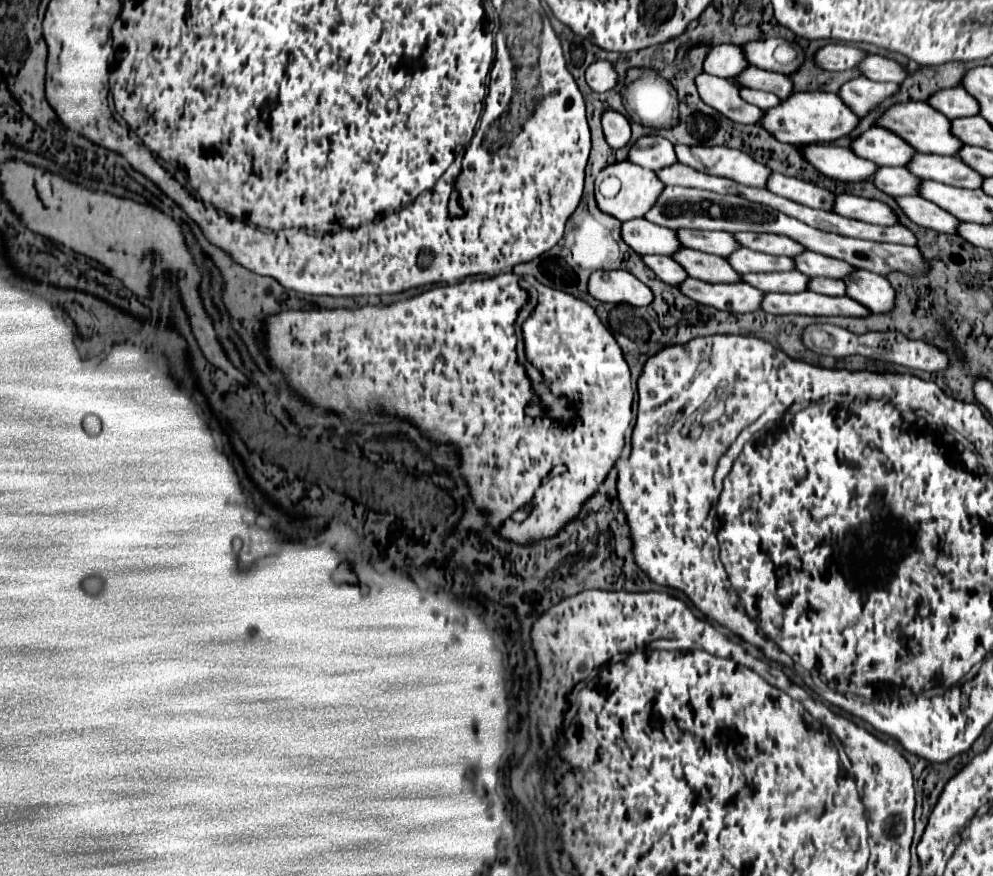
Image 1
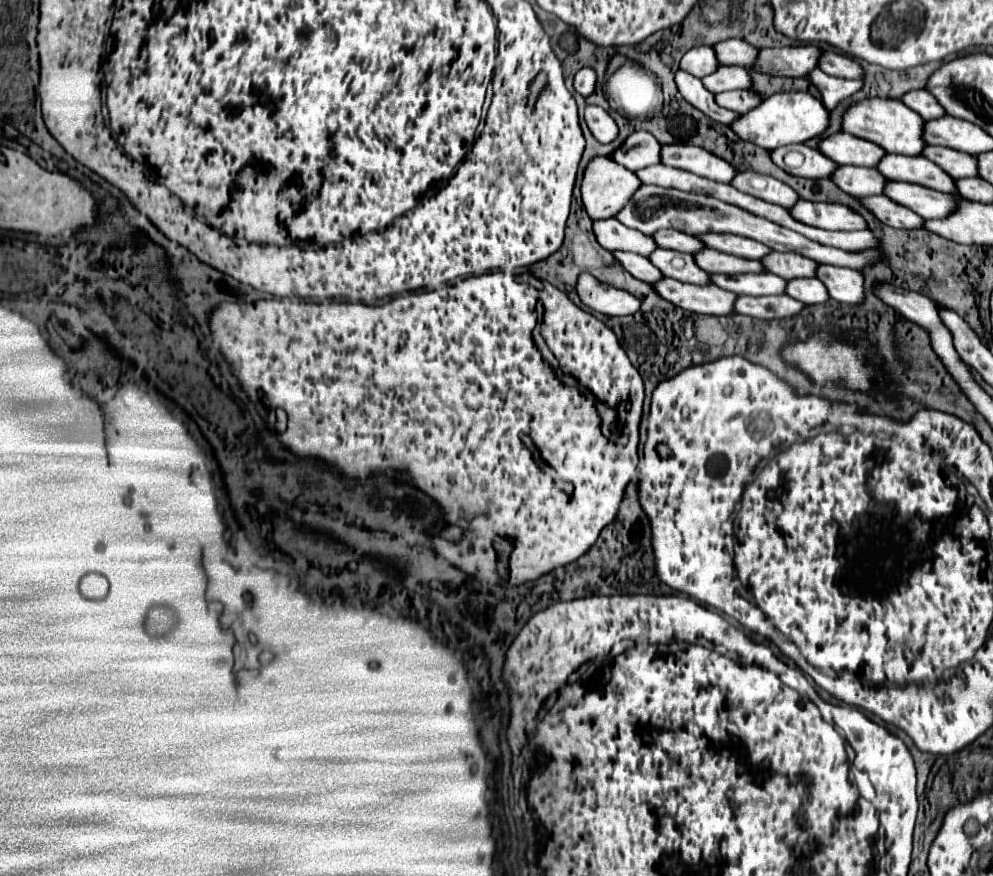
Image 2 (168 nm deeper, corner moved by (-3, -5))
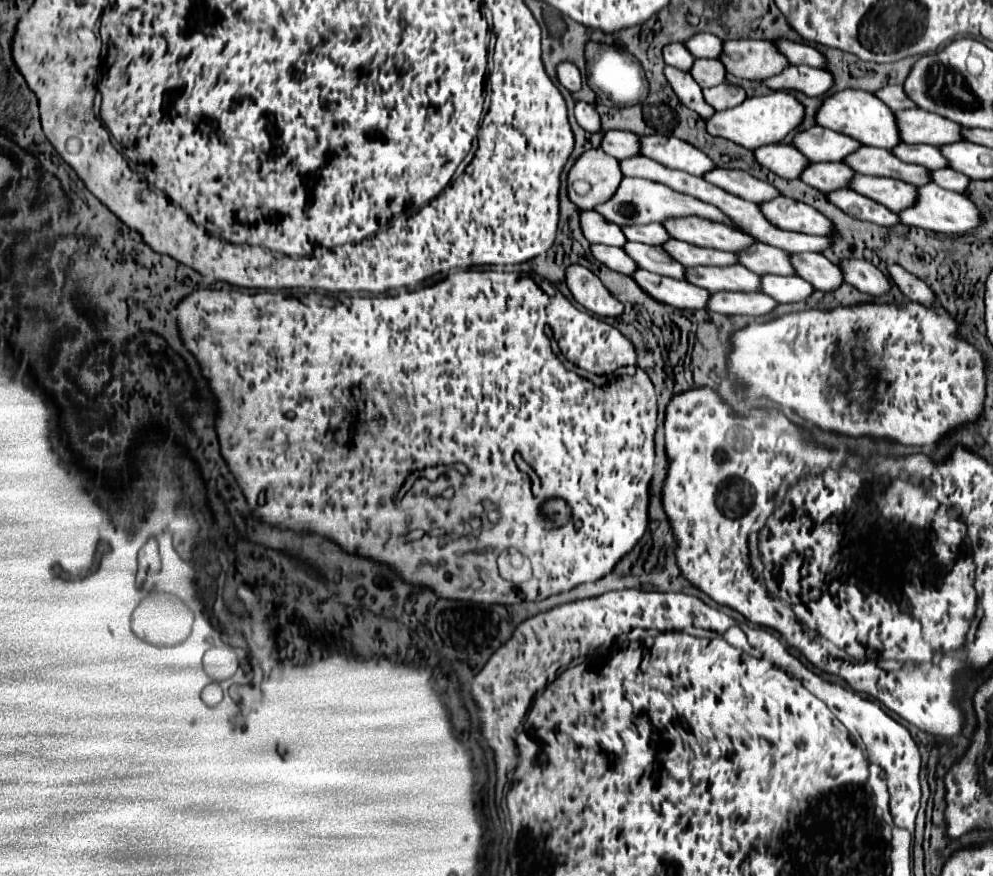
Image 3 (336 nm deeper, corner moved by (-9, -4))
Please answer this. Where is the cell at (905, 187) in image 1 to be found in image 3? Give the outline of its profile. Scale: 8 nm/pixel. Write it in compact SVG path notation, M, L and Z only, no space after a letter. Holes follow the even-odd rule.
M821 162L821 164L813 164L809 170L805 170L805 174L801 174L803 182L809 182L809 186L817 186L817 190L821 192L833 192L833 190L841 190L841 188L849 188L851 180L857 176L857 172L853 168L849 168L845 162Z

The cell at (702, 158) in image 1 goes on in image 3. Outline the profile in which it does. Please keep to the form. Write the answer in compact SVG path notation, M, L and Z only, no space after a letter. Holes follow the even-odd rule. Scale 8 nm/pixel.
M663 134L645 136L645 154L643 156L655 158L663 166L683 170L683 172L689 172L695 176L705 176L707 172L717 168L717 164L713 164L713 160L705 152L697 150L689 142L681 142L679 138L663 136Z

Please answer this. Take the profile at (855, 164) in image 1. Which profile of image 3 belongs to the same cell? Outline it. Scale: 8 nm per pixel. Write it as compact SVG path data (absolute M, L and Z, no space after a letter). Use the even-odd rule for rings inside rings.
M773 144L773 146L761 146L755 150L757 162L761 166L769 168L771 172L779 174L781 178L793 180L803 174L805 168L811 166L805 154L801 154L795 146L791 144Z

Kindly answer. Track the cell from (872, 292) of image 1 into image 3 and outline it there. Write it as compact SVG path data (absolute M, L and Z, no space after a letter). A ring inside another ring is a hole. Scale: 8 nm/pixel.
M793 254L797 276L811 282L817 290L833 292L843 284L843 272L823 254Z

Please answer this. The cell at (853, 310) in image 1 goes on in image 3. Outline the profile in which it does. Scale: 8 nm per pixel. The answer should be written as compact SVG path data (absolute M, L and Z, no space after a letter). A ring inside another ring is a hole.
M715 292L709 298L707 310L719 314L743 314L743 316L765 316L777 308L777 300L757 292Z

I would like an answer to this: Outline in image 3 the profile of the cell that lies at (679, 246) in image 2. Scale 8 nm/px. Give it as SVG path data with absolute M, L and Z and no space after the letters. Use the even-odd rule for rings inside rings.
M649 224L649 226L625 226L625 236L629 242L643 242L651 246L661 246L671 240L671 234L665 230L663 224Z

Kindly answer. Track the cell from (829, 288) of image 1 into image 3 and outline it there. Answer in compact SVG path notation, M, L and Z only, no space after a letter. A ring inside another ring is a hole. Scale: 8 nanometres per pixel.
M767 274L765 278L765 294L771 298L777 298L777 302L787 304L787 302L803 302L807 300L815 288L803 280L801 276L773 276Z

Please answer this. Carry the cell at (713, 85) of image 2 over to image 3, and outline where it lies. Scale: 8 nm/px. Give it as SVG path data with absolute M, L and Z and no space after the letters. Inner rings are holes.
M697 60L693 64L691 76L701 88L713 88L727 80L727 70L721 60Z

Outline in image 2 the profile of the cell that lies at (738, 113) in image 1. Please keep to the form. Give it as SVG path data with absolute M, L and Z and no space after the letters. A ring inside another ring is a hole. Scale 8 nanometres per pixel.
M677 71L675 85L677 85L679 93L683 95L683 99L687 99L687 103L691 103L699 111L703 111L709 119L715 119L717 123L729 125L731 121L735 121L739 117L739 113L735 113L735 111L727 111L727 109L719 107L713 99L715 95L711 91L707 91L697 77L687 75L685 71Z

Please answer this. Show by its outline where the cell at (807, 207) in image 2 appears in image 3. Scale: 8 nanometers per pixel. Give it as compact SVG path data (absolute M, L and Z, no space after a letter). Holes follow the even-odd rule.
M779 196L773 202L763 202L761 208L765 210L765 218L783 230L801 230L805 234L835 234L835 224L821 214L817 208Z

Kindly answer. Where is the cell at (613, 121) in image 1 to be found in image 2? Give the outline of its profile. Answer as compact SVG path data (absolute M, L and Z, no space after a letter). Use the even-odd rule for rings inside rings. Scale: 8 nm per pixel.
M587 105L585 107L585 123L599 143L611 143L619 133L611 115L597 105Z

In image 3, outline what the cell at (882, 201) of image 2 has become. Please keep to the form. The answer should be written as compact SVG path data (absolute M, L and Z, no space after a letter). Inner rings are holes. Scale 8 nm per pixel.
M837 190L837 192L829 192L829 198L833 198L833 202L837 202L837 206L841 206L841 210L853 214L853 218L861 218L879 226L897 226L901 224L901 218L897 212L885 208L883 204L865 198L863 194L855 192L855 190Z

